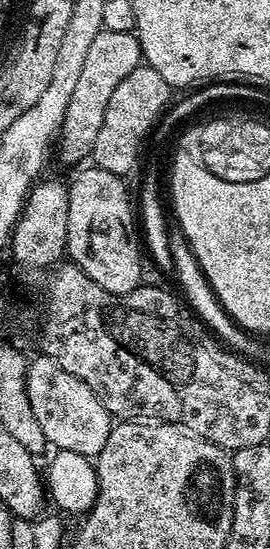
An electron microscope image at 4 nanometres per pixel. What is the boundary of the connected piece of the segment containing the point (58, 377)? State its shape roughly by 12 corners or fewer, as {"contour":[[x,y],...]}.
{"contour":[[32,357],[25,381],[54,449],[101,453],[111,417],[57,360]]}

